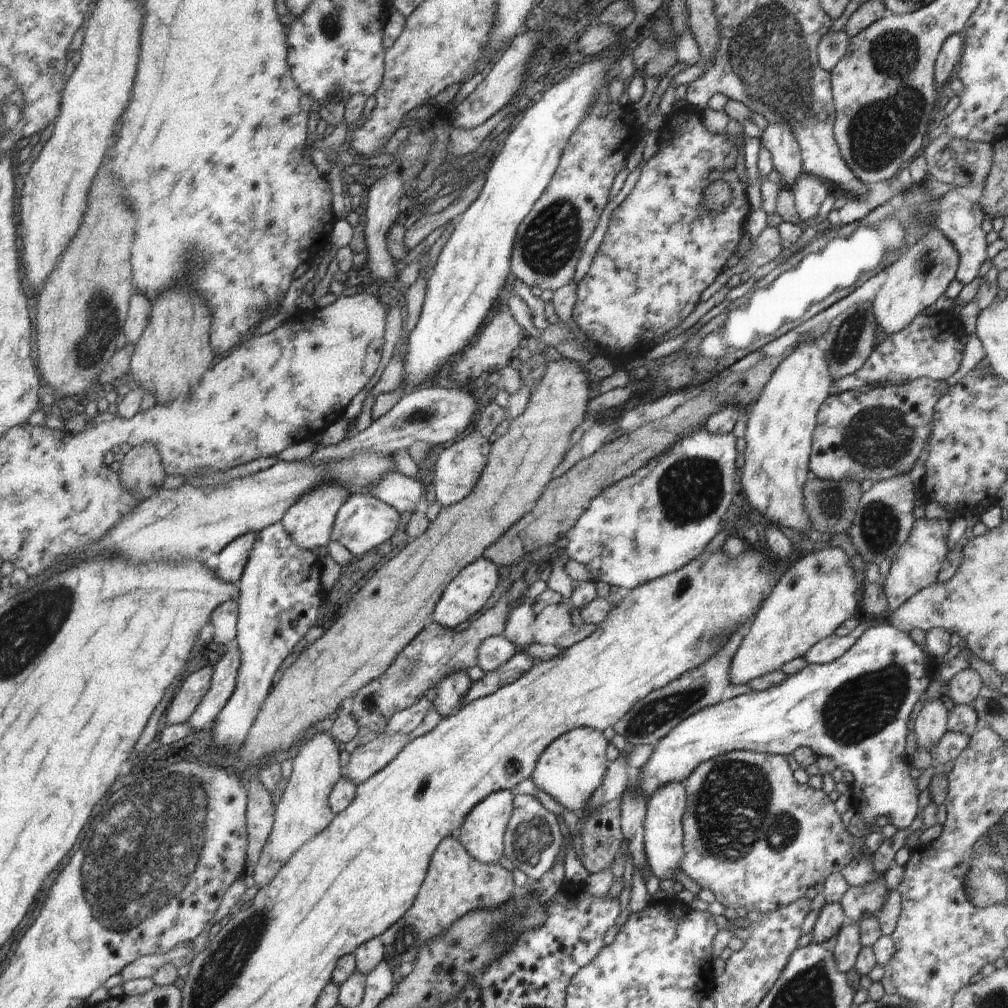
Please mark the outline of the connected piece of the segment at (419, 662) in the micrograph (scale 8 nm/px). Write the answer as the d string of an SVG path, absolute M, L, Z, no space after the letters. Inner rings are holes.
M504 594L491 609L480 614L462 632L455 632L438 623L431 623L407 644L386 672L363 686L353 697L351 717L356 721L357 733L353 741L358 745L368 744L385 732L387 722L398 711L410 708L424 692L436 686L445 676L464 671L478 664L478 649L487 638L502 636L513 608Z

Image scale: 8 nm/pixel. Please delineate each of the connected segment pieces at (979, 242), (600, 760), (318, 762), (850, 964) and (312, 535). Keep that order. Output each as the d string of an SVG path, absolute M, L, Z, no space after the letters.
M955 188L950 190L936 206L936 228L940 231L956 249L959 265L956 271L956 276L963 286L972 282L978 275L980 266L987 259L986 249L986 234L982 231L982 220L984 213L978 203L972 203L968 198L965 198L960 193L956 192Z
M580 727L568 731L554 740L540 755L531 774L532 782L538 789L550 794L564 808L580 813L594 791L602 784L606 774L610 763L606 759L608 742L603 731L592 727Z
M328 724L326 733L313 735L312 740L302 742L299 752L293 754L293 771L275 806L273 827L264 843L260 858L253 872L255 885L267 887L280 869L300 850L300 847L323 831L334 818L329 796L335 782L342 775L339 760L341 751L331 736Z
M844 924L836 936L837 944L832 953L836 968L840 972L847 973L855 968L858 953L861 951L859 924Z
M327 481L319 485L314 490L307 492L300 497L282 517L281 523L288 536L300 548L306 550L314 550L314 548L322 548L332 540L331 532L335 521L336 513L348 498L347 491L341 487Z

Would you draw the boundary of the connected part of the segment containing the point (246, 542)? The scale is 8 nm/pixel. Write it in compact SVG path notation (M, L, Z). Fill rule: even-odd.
M248 533L235 538L217 554L218 560L214 570L221 581L238 584L248 562L255 534Z

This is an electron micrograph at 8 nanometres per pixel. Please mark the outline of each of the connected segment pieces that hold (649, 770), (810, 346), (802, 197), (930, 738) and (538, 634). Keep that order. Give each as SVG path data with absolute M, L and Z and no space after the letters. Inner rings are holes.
M876 624L870 628L867 628L861 635L860 638L849 648L840 658L837 658L834 662L825 665L815 665L808 663L806 668L803 668L799 673L795 675L790 675L786 677L786 680L779 684L778 686L769 688L765 691L752 691L746 693L745 695L739 695L735 697L727 696L724 700L721 700L718 704L707 706L706 708L696 711L691 714L688 718L681 720L666 736L663 736L659 741L657 741L652 750L652 754L648 758L647 762L641 766L637 772L637 777L635 778L635 784L630 784L628 786L635 786L635 790L644 797L648 802L649 798L664 785L671 782L681 782L686 780L695 768L698 768L703 762L709 761L710 759L716 758L717 756L726 754L727 752L734 751L754 751L755 753L768 753L771 755L788 756L792 754L798 747L809 748L815 755L826 756L826 758L831 758L834 760L838 768L842 770L848 770L850 774L854 777L853 782L850 785L850 792L852 793L852 798L858 800L860 803L860 812L863 816L863 820L867 826L872 826L870 821L873 818L878 818L878 816L886 816L888 820L898 830L904 830L912 824L914 818L918 813L918 801L920 791L916 785L916 780L910 776L910 769L913 767L911 765L911 760L907 757L906 753L906 736L908 736L908 727L906 723L910 720L910 713L914 704L920 698L929 687L932 681L932 674L934 658L931 656L929 651L921 650L918 644L915 644L914 640L909 634L906 634L902 630L898 630L895 626L888 624Z
M814 338L796 347L772 373L755 400L747 421L744 466L741 488L750 508L760 512L770 525L796 530L804 536L810 532L811 520L805 511L803 490L808 478L812 435L820 405L833 386L825 352Z
M806 173L799 176L789 189L795 198L796 212L802 222L805 225L814 222L822 202L829 195L828 188L819 179Z
M941 698L926 701L918 712L914 722L914 734L920 748L931 752L933 746L941 740L947 730L949 711Z
M565 601L548 606L535 616L534 640L536 646L556 645L556 640L572 628L570 607L572 606L568 606Z

